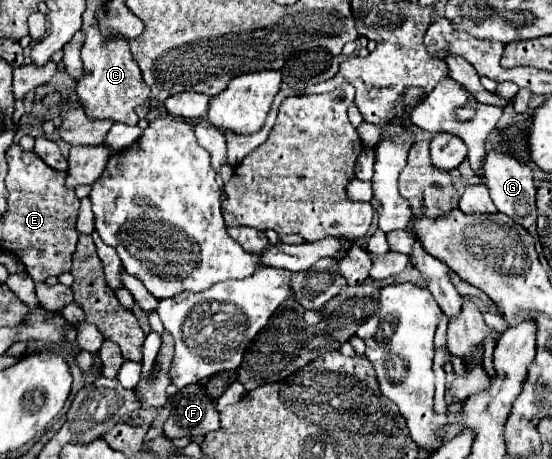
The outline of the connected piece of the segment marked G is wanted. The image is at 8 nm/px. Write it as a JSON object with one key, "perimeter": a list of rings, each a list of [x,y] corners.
{"perimeter":[[[492,148],[482,158],[482,182],[488,186],[490,196],[502,214],[508,214],[524,228],[530,228],[536,222],[536,186],[528,164],[516,160],[512,154],[500,148]]]}

